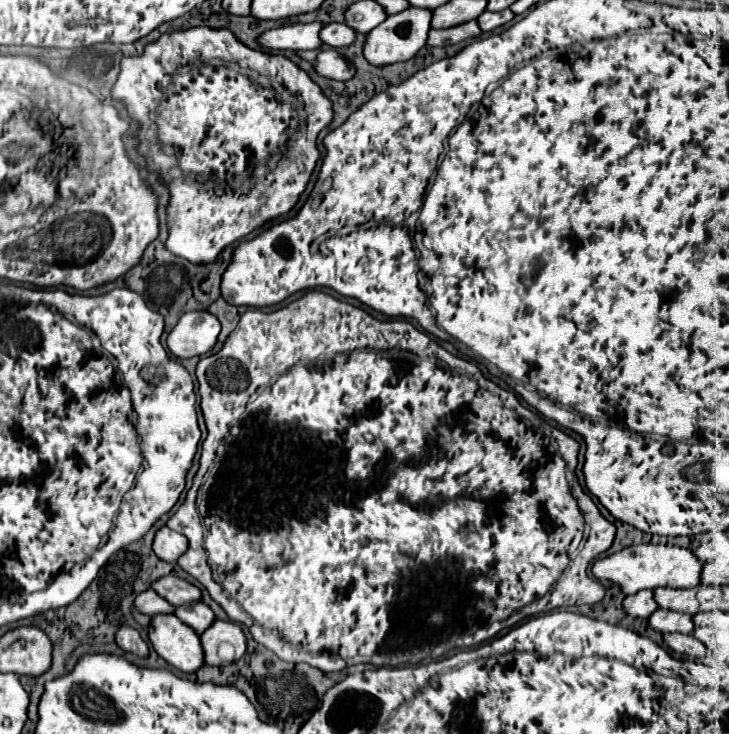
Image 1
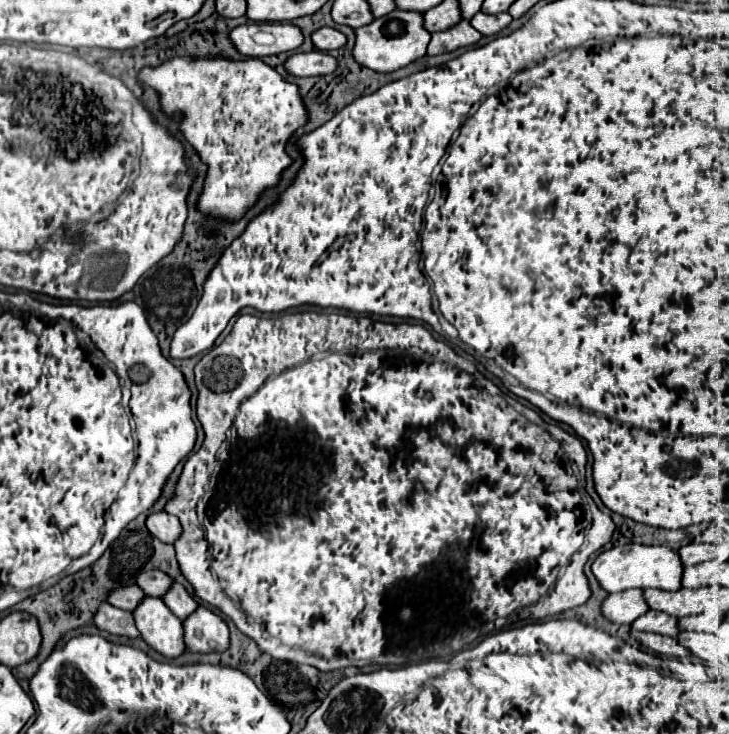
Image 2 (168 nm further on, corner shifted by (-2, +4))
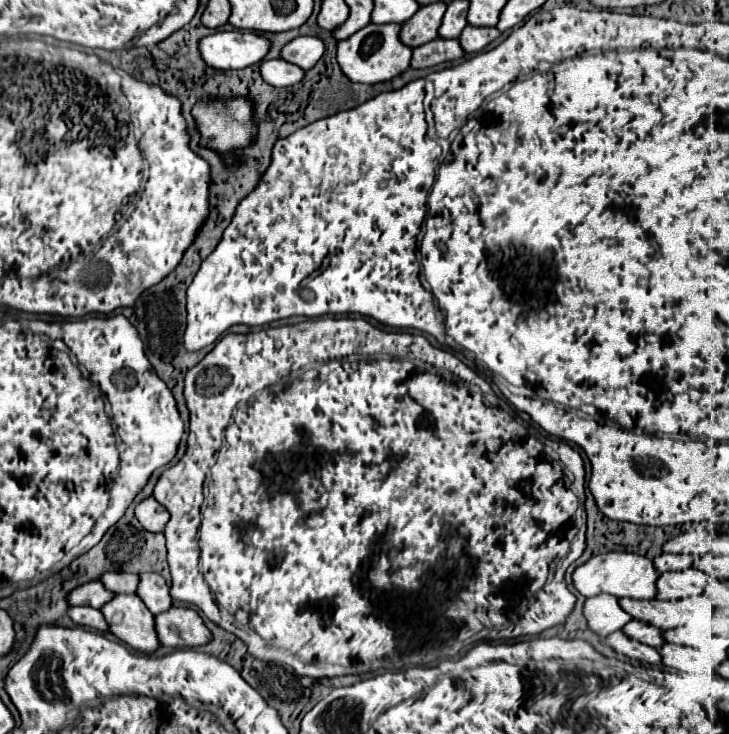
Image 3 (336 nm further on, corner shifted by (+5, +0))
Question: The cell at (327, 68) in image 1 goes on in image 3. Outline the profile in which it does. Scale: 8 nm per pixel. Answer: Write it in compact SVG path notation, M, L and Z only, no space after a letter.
M284 59L262 61L260 73L262 73L264 81L270 83L272 87L290 87L304 79L304 71L300 67L294 67L292 63L286 63Z

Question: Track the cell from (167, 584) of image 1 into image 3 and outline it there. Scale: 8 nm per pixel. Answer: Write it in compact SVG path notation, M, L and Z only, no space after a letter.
M106 573L106 575L102 575L104 587L114 593L136 593L138 579L140 577L132 575L132 573Z

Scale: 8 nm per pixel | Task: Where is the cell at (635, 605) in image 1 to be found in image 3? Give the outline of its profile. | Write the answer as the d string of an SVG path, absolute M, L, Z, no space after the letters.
M596 595L586 599L584 617L588 621L588 627L602 637L620 631L630 621L630 615L612 595Z

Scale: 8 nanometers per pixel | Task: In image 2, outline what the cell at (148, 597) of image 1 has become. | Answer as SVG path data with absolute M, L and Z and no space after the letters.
M127 585L127 587L117 587L109 591L107 603L119 609L125 609L125 611L133 611L133 607L137 607L141 597L145 597L145 593L137 585Z

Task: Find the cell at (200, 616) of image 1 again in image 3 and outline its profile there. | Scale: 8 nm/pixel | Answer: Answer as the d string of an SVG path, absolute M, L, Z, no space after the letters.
M142 573L140 575L138 597L146 603L146 607L154 615L160 615L162 611L168 611L172 607L170 589L168 589L164 577L158 573Z

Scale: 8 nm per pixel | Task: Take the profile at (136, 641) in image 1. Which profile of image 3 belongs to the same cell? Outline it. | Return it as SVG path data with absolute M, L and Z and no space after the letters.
M70 607L68 609L68 617L76 623L76 625L82 625L82 627L90 627L90 629L96 629L100 633L106 633L108 631L108 623L104 619L104 615L98 611L98 609L92 609L92 607Z

